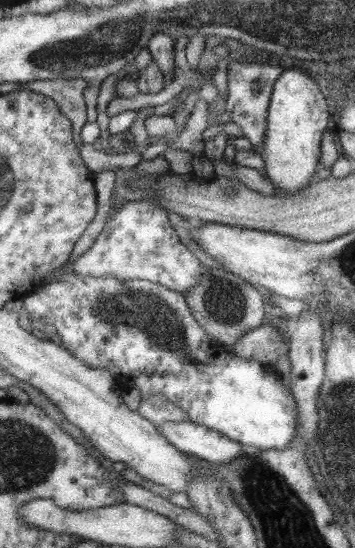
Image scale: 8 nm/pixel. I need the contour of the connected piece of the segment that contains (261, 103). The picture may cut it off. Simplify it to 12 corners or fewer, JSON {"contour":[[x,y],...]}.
{"contour":[[232,61],[229,114],[261,150],[275,78],[286,65]]}

